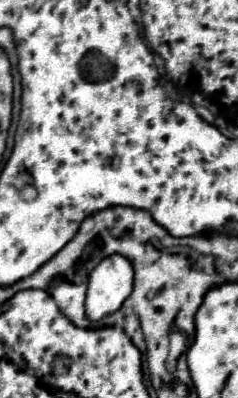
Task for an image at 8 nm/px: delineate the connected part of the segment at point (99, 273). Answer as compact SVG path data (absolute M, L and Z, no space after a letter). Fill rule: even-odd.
M110 255L100 261L90 273L86 295L86 317L100 321L102 317L118 311L132 293L132 265L122 255Z

